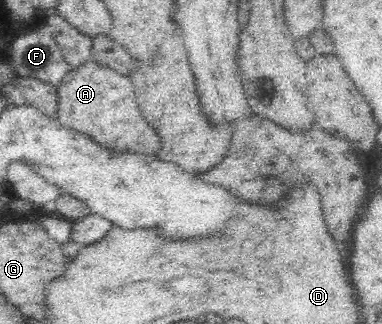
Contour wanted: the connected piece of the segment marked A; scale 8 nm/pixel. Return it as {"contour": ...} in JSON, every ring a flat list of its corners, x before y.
{"contour":[[91,60,69,71,57,87,55,118,61,127,79,130,91,136,97,144,117,150,157,154,160,138,141,114,135,90,130,76,117,74,117,71]]}

